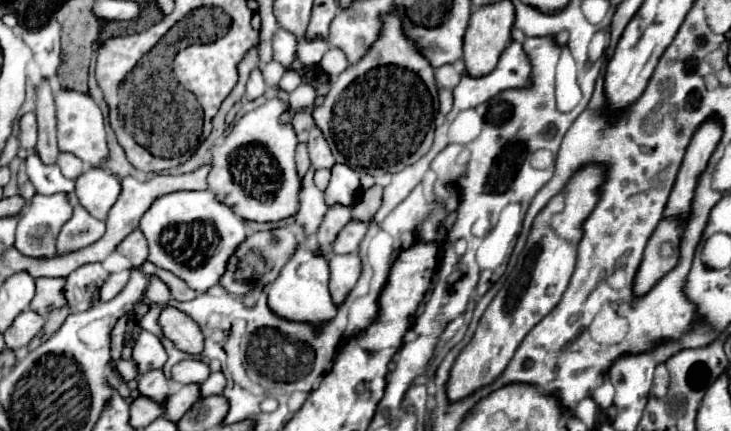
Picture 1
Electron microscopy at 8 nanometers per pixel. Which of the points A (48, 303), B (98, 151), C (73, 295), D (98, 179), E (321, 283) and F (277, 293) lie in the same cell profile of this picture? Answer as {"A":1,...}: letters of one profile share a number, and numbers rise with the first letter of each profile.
{"A":1,"B":2,"C":3,"D":4,"E":5,"F":5}

